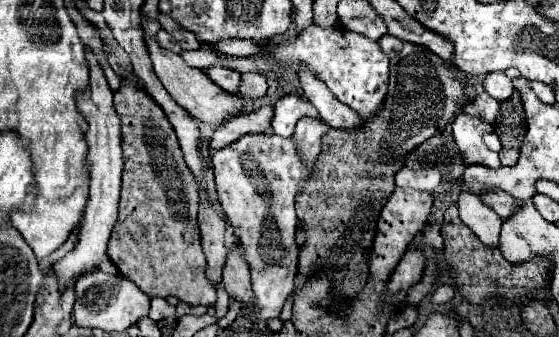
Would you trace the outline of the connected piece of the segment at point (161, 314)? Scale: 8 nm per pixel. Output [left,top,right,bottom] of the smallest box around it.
[150,298,176,320]

